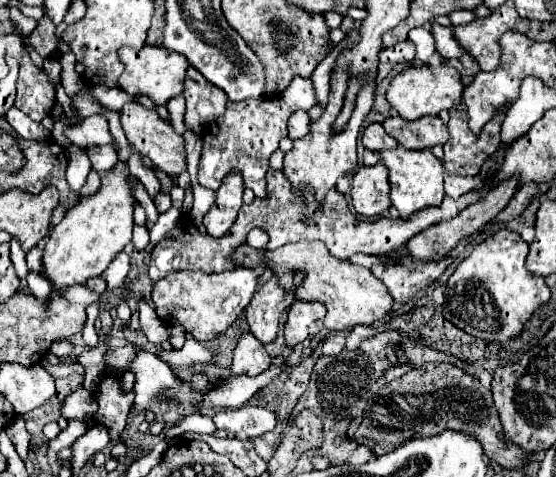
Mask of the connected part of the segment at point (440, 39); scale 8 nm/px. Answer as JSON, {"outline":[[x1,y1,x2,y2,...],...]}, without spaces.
{"outline":[[433,24,431,34,435,36,435,48,441,56,445,58,461,58,465,54,463,46,455,40,453,34,453,26,441,26,441,24]]}

